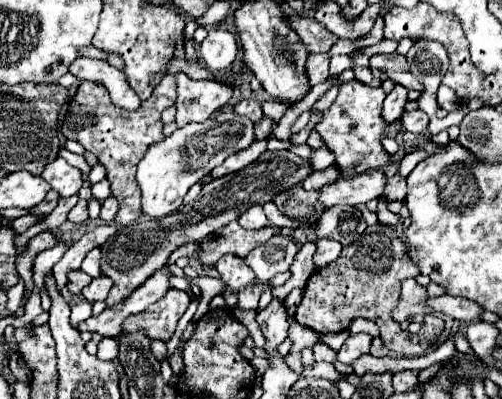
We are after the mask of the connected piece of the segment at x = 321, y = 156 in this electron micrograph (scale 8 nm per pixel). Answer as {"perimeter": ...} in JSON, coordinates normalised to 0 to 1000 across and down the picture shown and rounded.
{"perimeter":[[[651,368],[631,373],[631,378],[616,393],[616,404],[624,409],[624,419],[627,419],[627,424],[647,424],[647,419],[655,419],[655,414],[663,414],[663,409],[667,409],[667,404],[663,404],[663,383],[655,383],[655,373],[651,373]]]}

